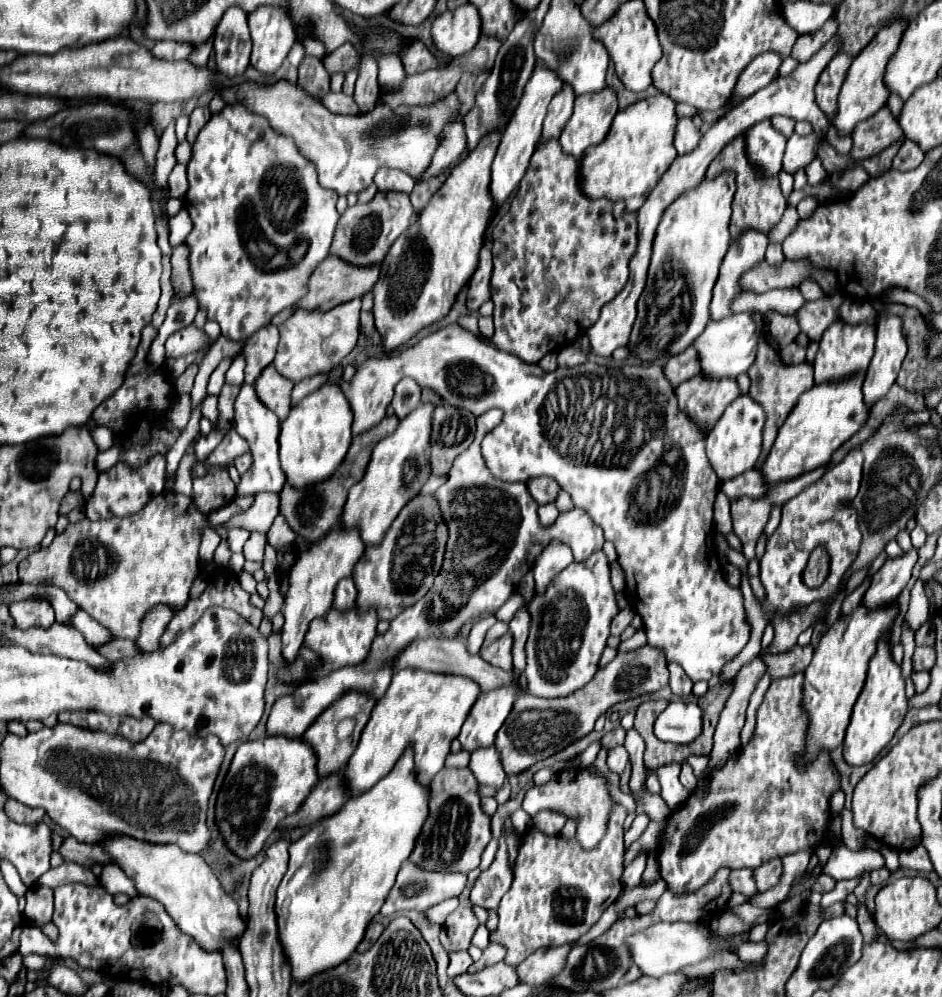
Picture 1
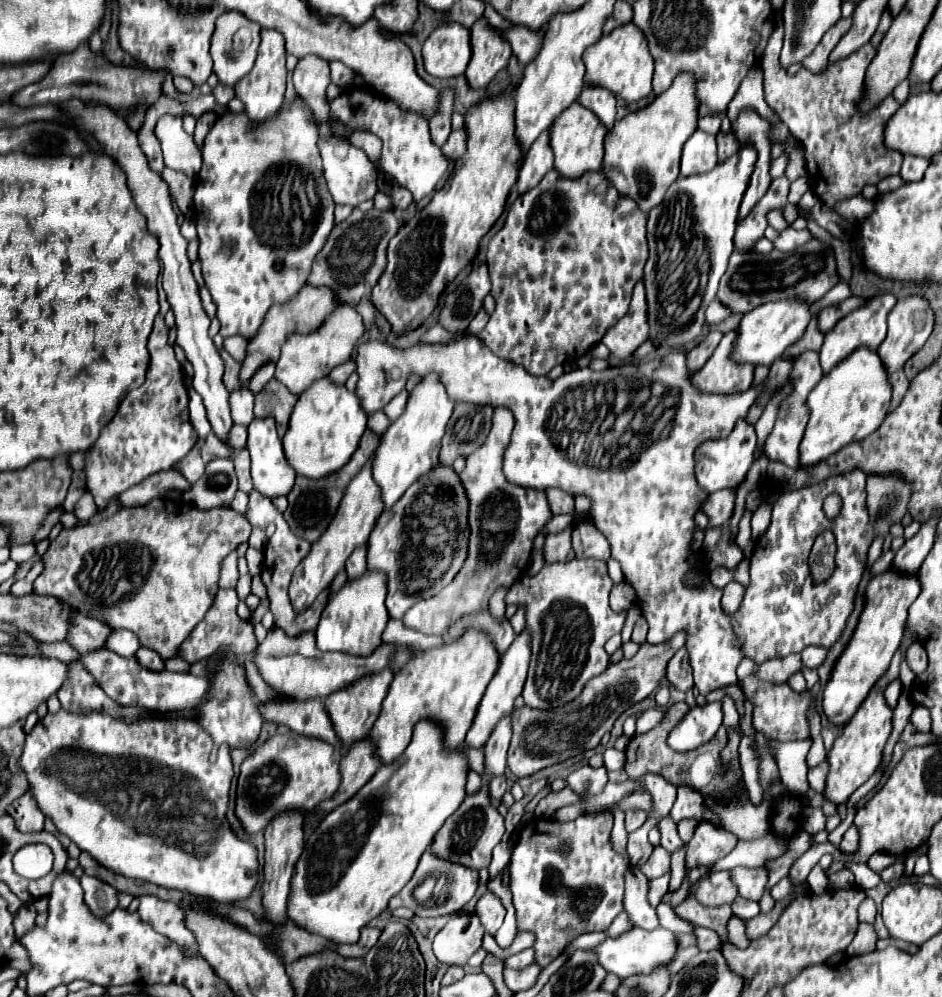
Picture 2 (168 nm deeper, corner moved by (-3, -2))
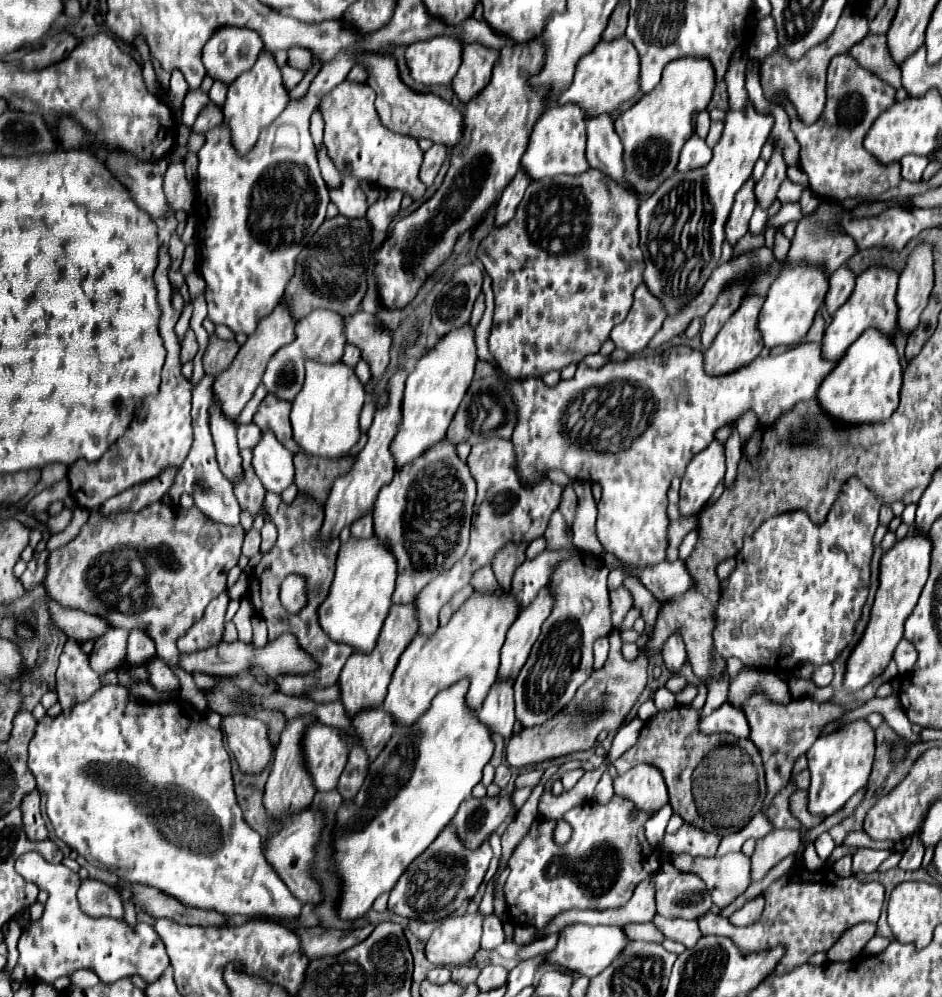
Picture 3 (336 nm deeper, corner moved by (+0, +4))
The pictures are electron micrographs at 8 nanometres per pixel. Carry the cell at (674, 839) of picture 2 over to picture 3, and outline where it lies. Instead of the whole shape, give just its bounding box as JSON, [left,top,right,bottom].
[671,851,751,907]

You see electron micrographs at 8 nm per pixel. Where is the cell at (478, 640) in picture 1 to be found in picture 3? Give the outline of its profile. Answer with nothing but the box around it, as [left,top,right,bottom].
[492,545,525,589]

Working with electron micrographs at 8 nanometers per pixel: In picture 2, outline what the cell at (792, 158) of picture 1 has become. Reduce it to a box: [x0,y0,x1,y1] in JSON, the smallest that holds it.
[770,155,786,179]

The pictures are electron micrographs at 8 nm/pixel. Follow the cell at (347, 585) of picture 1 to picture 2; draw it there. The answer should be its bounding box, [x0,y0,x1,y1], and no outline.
[346,545,366,579]

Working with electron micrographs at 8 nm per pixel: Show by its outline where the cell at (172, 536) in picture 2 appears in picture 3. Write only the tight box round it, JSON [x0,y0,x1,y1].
[43,501,245,713]

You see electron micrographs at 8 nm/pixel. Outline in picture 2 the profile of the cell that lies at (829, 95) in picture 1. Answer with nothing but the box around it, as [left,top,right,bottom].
[760,17,902,209]

